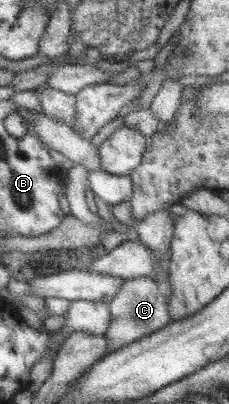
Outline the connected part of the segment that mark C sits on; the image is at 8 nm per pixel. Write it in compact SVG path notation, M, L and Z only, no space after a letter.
M149 277L125 279L113 298L107 303L110 312L110 323L105 331L107 352L109 353L125 344L147 336L170 321L167 310L167 298L159 293L157 283Z

